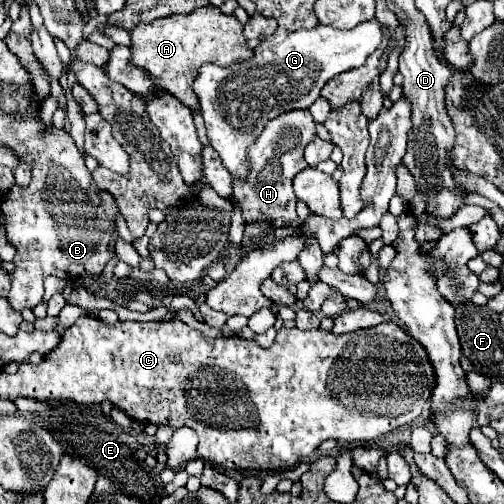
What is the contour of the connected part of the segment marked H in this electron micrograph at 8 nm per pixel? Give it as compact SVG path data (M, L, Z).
M290 110L266 124L258 140L248 148L246 162L250 166L246 180L234 178L232 180L232 200L238 204L244 222L254 222L260 218L270 218L270 220L296 220L296 196L292 190L292 178L306 168L304 160L304 148L306 144L314 138L316 128L312 114L308 110Z

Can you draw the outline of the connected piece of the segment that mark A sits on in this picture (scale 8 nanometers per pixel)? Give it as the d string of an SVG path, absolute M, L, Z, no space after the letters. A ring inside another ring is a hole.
M204 6L190 14L178 14L154 20L150 24L138 24L130 30L132 62L136 68L146 70L158 88L172 92L182 104L196 110L198 100L192 94L190 84L198 74L200 64L214 62L218 66L226 66L236 60L248 60L252 54L252 50L246 46L242 28L244 26L234 16L224 14L216 6Z

